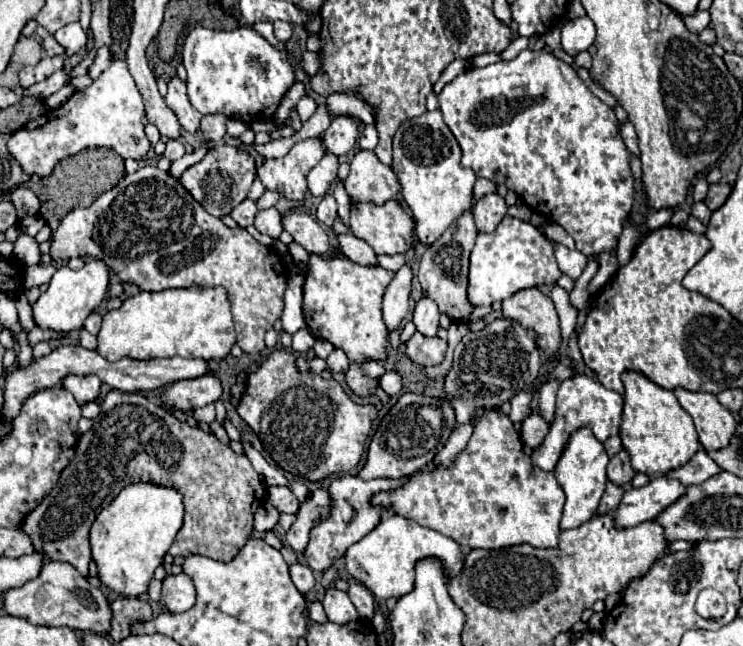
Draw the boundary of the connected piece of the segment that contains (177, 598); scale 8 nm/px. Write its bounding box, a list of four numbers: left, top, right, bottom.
[161,574,195,614]

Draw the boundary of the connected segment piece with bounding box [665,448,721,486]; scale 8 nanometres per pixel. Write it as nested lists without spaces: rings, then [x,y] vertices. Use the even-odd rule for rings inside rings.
[[[701,448],[687,464],[679,466],[677,470],[667,472],[665,476],[677,478],[683,486],[691,486],[691,484],[701,484],[703,480],[719,474],[721,468],[707,456],[707,452]]]

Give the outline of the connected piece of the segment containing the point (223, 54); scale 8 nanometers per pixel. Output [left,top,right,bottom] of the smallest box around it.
[183,26,295,124]

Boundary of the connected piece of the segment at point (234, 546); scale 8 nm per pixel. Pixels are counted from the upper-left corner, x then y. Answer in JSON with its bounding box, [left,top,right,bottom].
[21,390,265,576]

